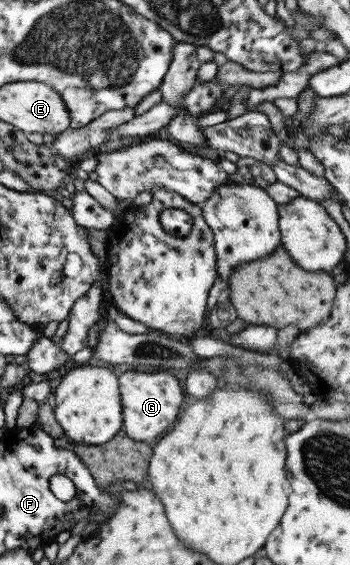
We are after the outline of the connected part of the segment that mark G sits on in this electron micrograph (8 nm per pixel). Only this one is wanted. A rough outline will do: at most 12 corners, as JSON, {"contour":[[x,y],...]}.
{"contour":[[169,371],[117,377],[128,438],[153,443],[184,393]]}

